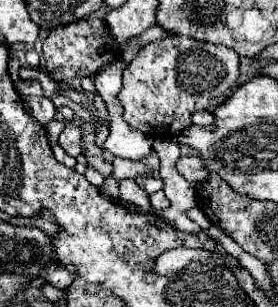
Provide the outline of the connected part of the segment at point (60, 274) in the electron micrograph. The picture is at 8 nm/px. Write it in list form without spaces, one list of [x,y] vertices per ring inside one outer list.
[[[59,267],[59,269],[53,269],[53,271],[43,271],[41,277],[43,277],[45,281],[53,283],[57,289],[59,289],[59,287],[61,287],[61,289],[67,289],[69,283],[71,283],[71,279],[73,279],[65,267]]]

